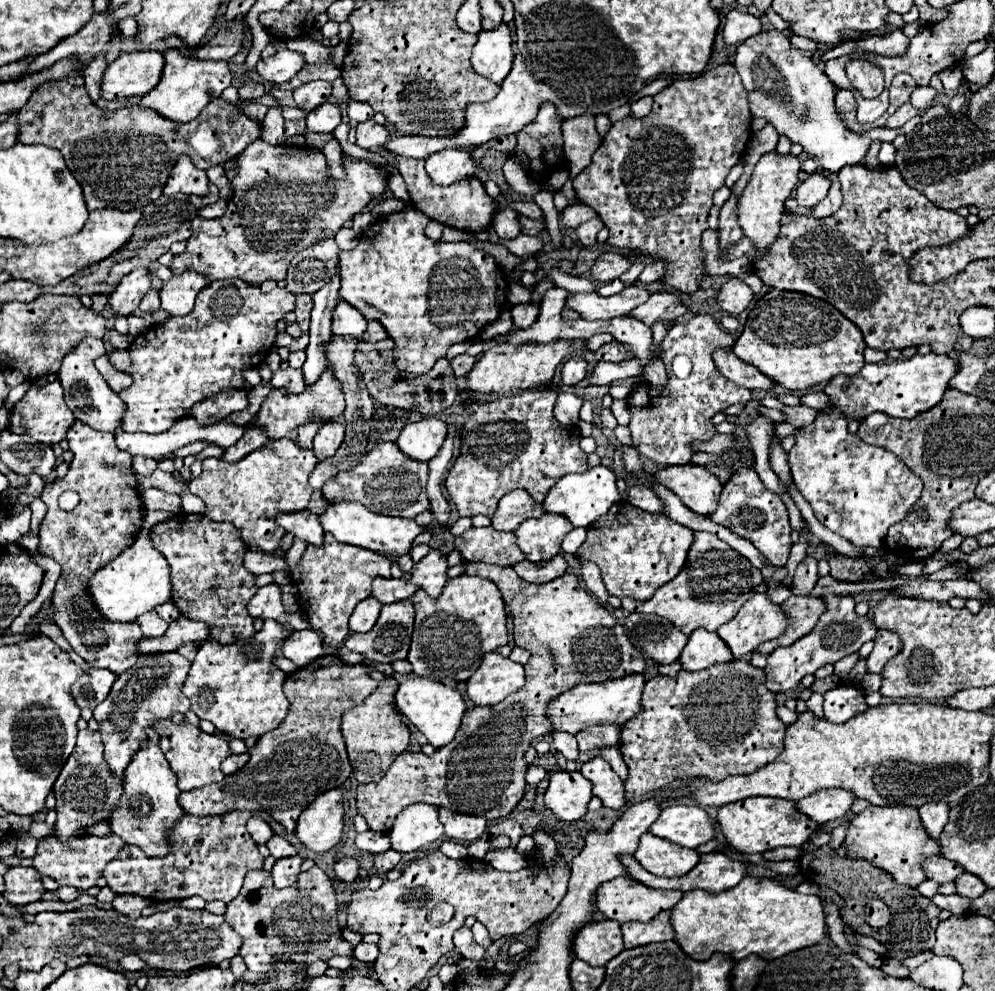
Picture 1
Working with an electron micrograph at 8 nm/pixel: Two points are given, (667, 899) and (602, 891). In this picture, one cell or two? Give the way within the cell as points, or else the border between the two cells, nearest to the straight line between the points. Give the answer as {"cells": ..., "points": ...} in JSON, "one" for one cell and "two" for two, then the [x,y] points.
{"cells":"one","points":[[642,894]]}

